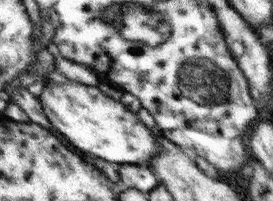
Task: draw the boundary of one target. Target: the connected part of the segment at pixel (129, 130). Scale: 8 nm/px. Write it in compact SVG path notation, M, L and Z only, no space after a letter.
M62 79L47 80L39 97L49 114L49 121L55 124L59 134L87 154L117 164L150 167L150 160L161 148L157 142L159 134L154 134L143 124L137 113L132 113L123 103L105 95L97 86L67 83Z

